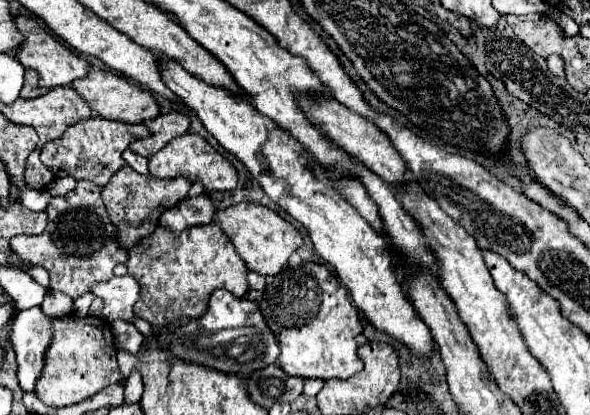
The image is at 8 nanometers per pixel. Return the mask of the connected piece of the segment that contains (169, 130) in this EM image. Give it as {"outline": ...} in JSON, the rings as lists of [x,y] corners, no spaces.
{"outline":[[[166,112],[166,114],[160,114],[158,118],[154,118],[154,120],[146,120],[144,124],[152,132],[152,136],[146,138],[146,140],[134,140],[130,144],[130,150],[140,154],[140,156],[150,158],[158,150],[162,150],[172,138],[184,136],[190,128],[190,118],[182,112]]]}

